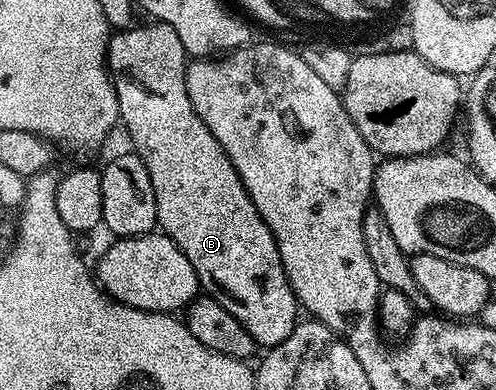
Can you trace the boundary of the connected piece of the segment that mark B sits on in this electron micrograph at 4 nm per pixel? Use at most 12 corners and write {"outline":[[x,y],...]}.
{"outline":[[167,25],[106,47],[158,225],[255,346],[300,320]]}

